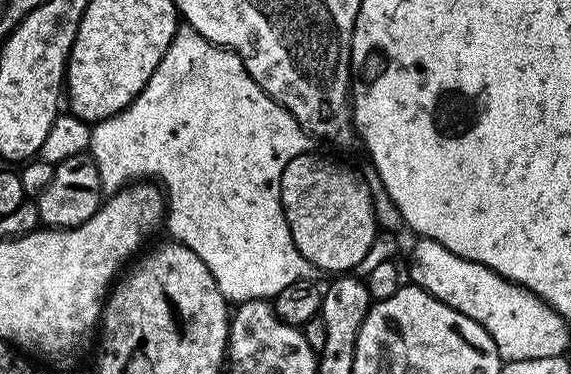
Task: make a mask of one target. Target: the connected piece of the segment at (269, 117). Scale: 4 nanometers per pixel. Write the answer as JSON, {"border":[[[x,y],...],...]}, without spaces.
{"border":[[[183,24],[176,30],[165,56],[161,56],[161,64],[157,64],[153,76],[149,76],[149,84],[145,84],[145,88],[135,97],[133,104],[129,104],[121,113],[91,126],[89,156],[94,159],[97,170],[101,172],[104,195],[110,196],[115,191],[122,190],[124,186],[143,179],[158,183],[165,195],[165,230],[171,233],[168,235],[185,248],[197,252],[197,256],[205,260],[205,268],[213,272],[213,280],[217,280],[217,288],[221,288],[223,297],[228,303],[238,304],[252,302],[258,298],[274,300],[281,288],[289,288],[289,284],[297,284],[312,277],[312,264],[305,260],[305,256],[301,256],[297,244],[293,244],[293,236],[289,232],[289,224],[285,220],[281,204],[281,176],[285,172],[285,164],[289,164],[289,160],[297,156],[308,153],[312,149],[311,145],[312,139],[303,131],[301,124],[297,124],[295,117],[284,106],[274,102],[256,84],[253,76],[249,76],[245,64],[233,51],[225,46],[214,46],[193,27]]]}

